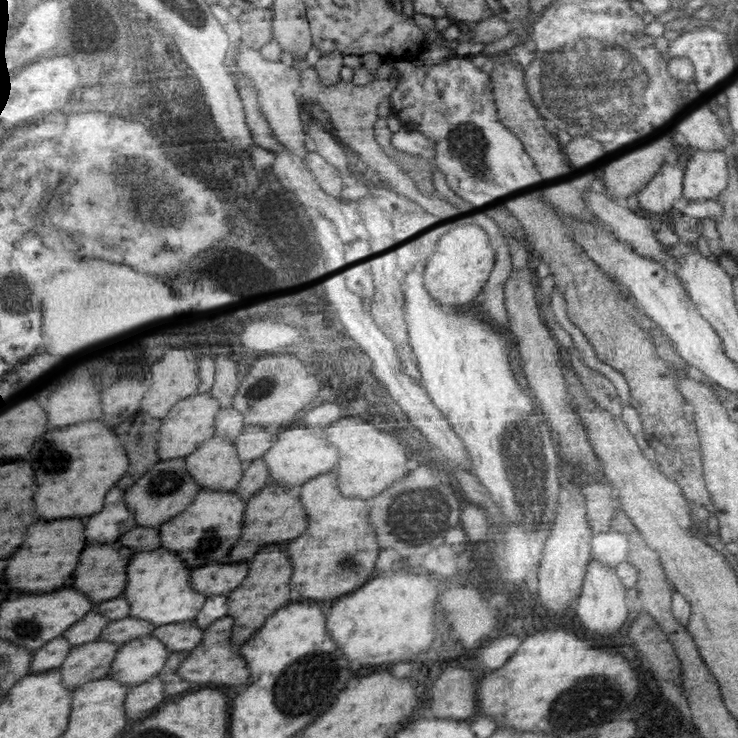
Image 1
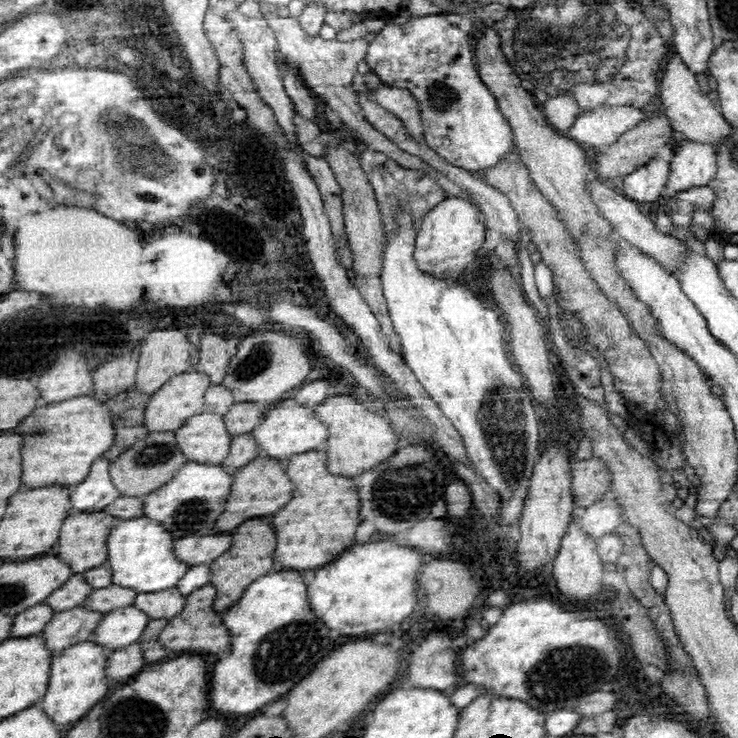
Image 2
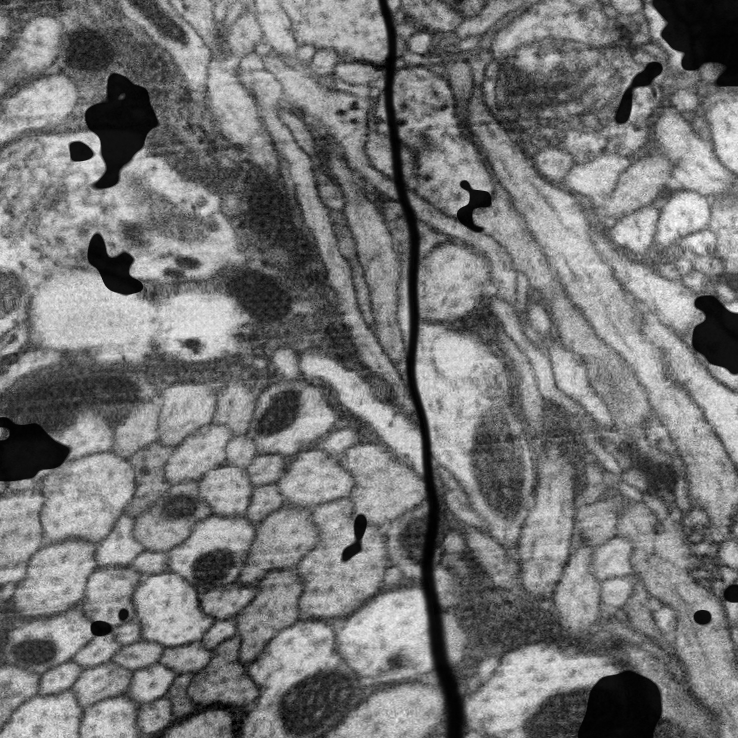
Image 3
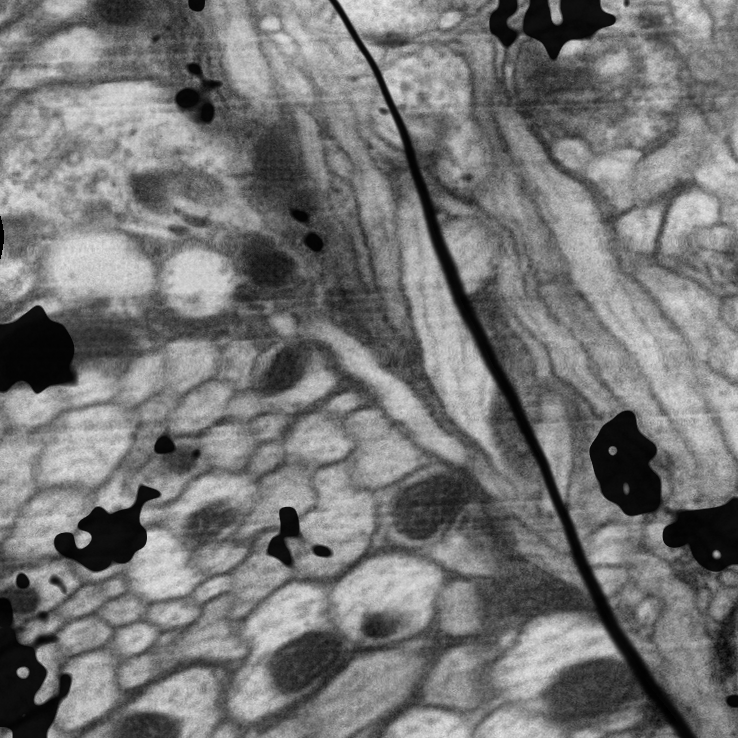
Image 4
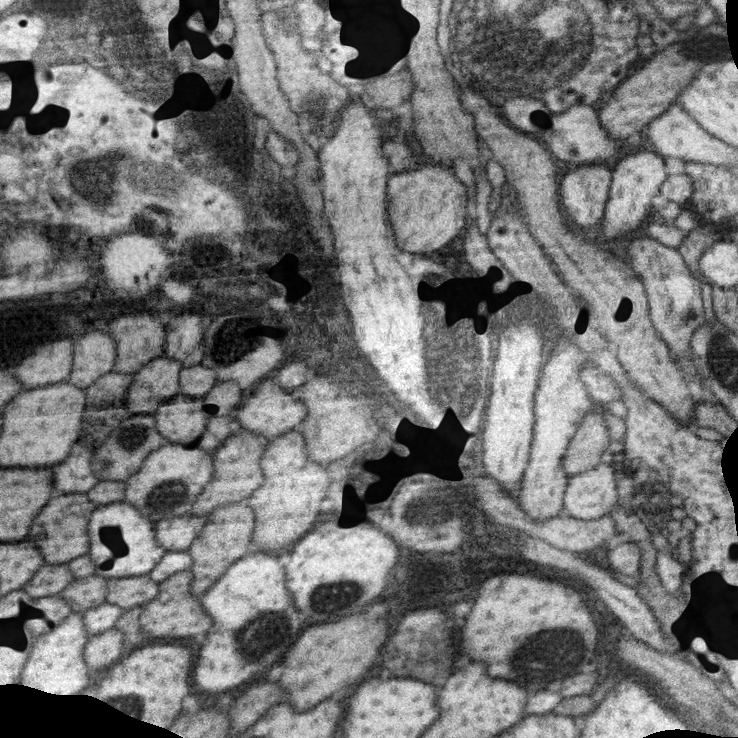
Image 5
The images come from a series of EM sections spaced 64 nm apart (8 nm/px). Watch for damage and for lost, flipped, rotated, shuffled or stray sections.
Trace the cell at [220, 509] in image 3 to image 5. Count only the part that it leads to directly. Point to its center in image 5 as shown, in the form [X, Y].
[183, 420]

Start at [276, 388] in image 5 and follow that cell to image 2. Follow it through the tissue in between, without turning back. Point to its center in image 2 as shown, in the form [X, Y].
[289, 429]

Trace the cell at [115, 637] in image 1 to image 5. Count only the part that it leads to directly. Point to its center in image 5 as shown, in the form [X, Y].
[88, 592]

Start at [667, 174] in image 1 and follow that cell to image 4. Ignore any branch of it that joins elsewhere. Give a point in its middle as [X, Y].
[638, 230]

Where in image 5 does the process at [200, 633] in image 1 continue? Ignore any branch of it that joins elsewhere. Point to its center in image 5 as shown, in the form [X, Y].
[128, 593]

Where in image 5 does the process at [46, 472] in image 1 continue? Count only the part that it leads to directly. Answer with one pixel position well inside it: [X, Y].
[41, 427]

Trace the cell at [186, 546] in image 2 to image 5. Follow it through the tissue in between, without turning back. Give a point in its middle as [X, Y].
[176, 535]

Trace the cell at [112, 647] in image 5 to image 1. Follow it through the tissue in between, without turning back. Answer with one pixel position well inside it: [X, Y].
[142, 699]

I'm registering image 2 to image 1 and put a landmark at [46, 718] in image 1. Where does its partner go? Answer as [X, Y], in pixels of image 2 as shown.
[22, 685]

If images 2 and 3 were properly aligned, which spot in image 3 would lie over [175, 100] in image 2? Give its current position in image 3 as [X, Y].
[183, 156]

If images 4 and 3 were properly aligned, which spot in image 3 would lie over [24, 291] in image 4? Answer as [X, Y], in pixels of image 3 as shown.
[19, 343]

